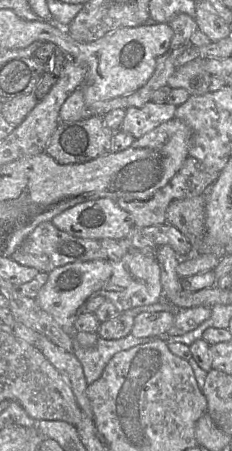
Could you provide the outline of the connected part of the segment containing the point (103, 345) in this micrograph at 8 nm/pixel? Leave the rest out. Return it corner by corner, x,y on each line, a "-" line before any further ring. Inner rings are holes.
131,333
117,340
100,338
94,347
85,348
72,337
73,353
82,365
88,385
100,378
111,358
122,350
128,350
136,345
147,343
157,337
137,338

